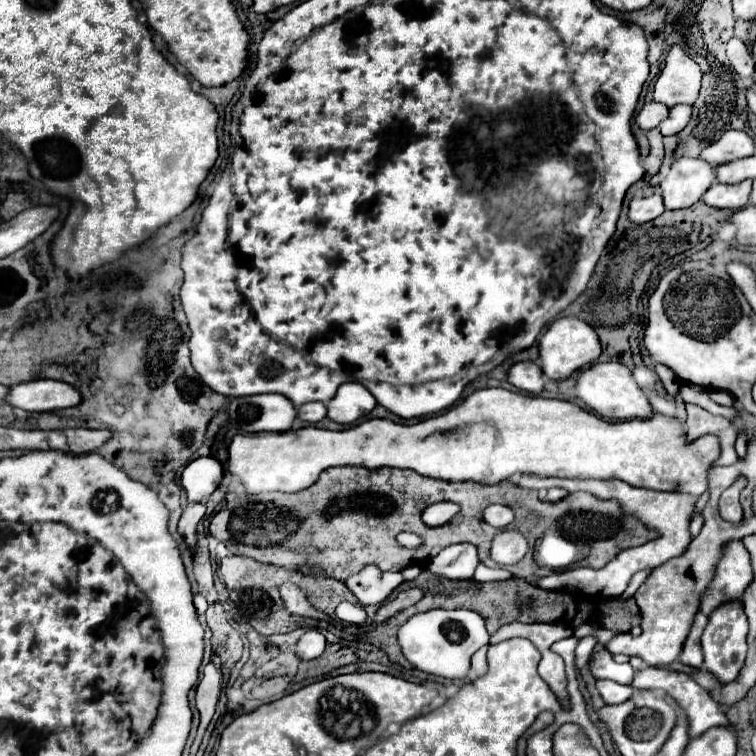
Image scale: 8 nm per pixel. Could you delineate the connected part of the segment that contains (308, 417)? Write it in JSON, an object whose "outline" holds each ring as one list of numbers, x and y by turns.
{"outline":[[304,403,298,409,298,419,306,421,306,423,318,423,326,417,326,407,322,403]]}

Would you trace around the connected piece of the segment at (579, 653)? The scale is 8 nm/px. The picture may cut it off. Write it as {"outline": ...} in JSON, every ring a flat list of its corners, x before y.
{"outline":[[584,637,584,639,578,643,578,647,576,647,576,667,578,667,578,669,582,669,584,665,588,665,590,651,592,651,592,647,594,647,596,643,598,643,596,637]]}

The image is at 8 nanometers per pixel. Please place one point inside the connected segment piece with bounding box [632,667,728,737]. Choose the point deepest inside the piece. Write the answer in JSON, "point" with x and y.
{"point":[702,712]}

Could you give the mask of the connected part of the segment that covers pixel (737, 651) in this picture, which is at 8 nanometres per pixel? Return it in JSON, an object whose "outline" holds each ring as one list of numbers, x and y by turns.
{"outline":[[730,601,726,605,720,605,718,611,714,611,708,619,706,631,702,635,702,651,704,651,704,667,720,681,728,683,734,681,744,667,746,659,746,635,748,635,748,621,744,615,742,603]]}

